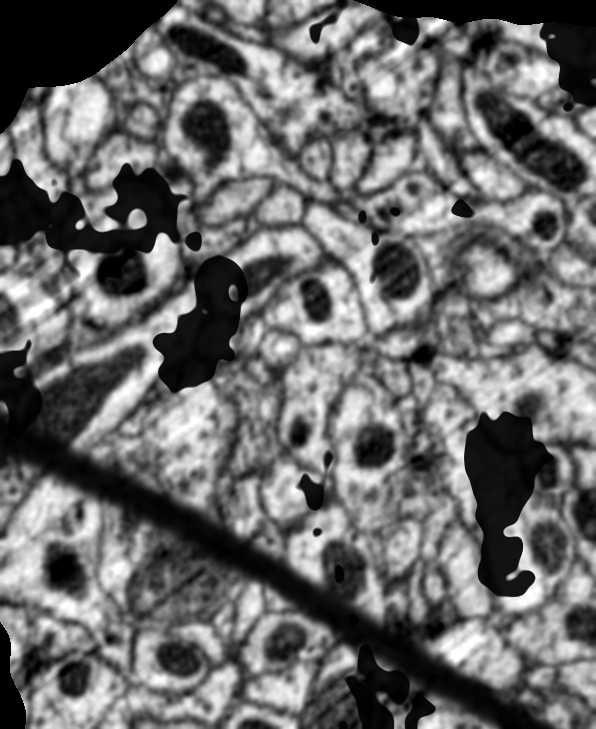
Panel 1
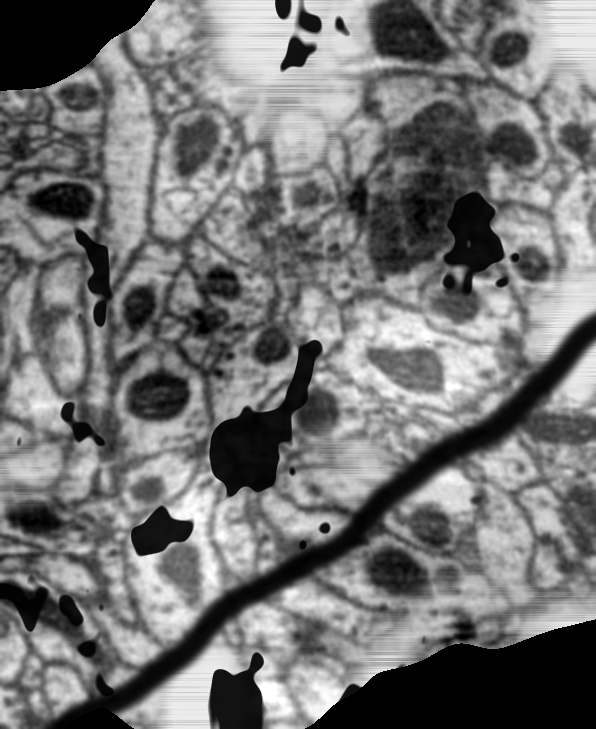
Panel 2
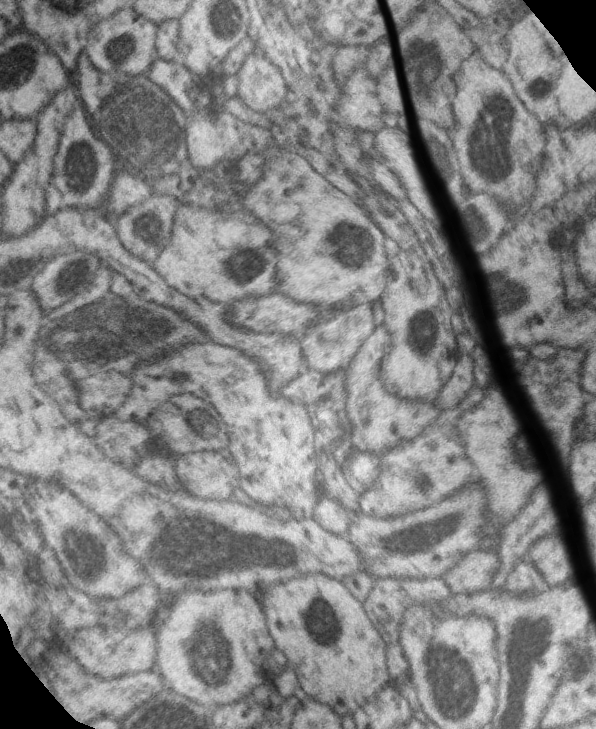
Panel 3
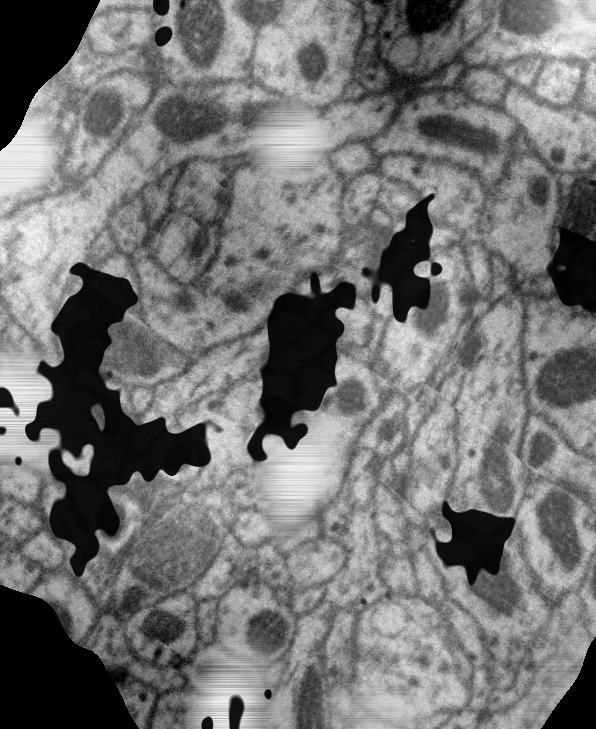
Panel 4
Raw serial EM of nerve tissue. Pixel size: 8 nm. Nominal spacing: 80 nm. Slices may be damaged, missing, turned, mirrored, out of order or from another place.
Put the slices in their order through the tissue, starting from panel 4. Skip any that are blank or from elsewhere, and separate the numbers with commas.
4, 3, 1, 2

